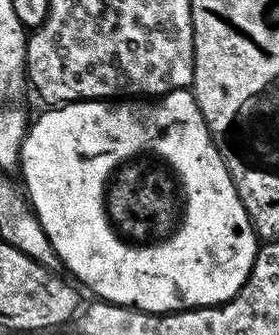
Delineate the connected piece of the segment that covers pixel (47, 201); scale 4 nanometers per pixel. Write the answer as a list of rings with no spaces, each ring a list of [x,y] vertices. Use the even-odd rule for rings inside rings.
[[[172,89],[156,99],[70,101],[46,110],[46,113],[38,115],[34,125],[32,122],[28,126],[25,139],[21,142],[19,173],[25,176],[24,192],[27,200],[37,214],[62,266],[66,265],[95,296],[102,297],[102,302],[128,305],[134,309],[142,309],[145,313],[163,314],[186,307],[219,305],[241,289],[257,257],[259,238],[235,191],[235,183],[227,171],[224,159],[221,158],[221,152],[215,147],[207,131],[207,123],[189,89]]]

